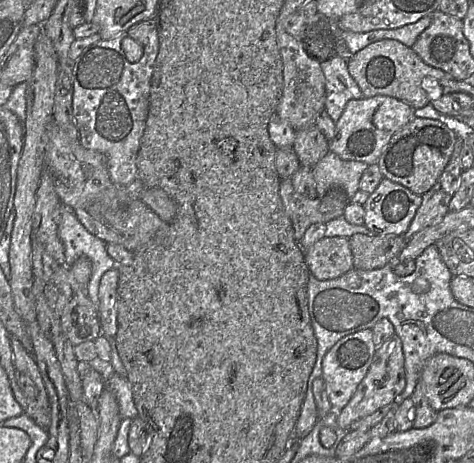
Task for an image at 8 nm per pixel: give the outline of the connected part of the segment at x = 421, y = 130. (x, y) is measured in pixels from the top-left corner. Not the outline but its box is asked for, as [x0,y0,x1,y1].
[375,117,458,195]

